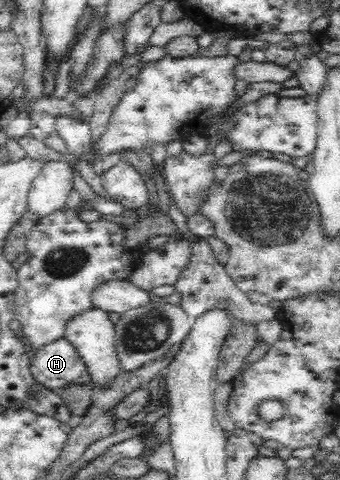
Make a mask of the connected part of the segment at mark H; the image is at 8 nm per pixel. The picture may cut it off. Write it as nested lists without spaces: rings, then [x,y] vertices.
[[[65,337],[42,345],[31,354],[30,359],[33,377],[52,391],[70,383],[92,383],[84,361]]]

